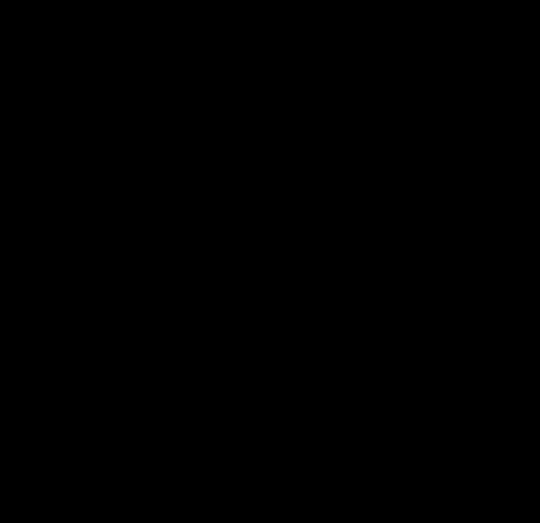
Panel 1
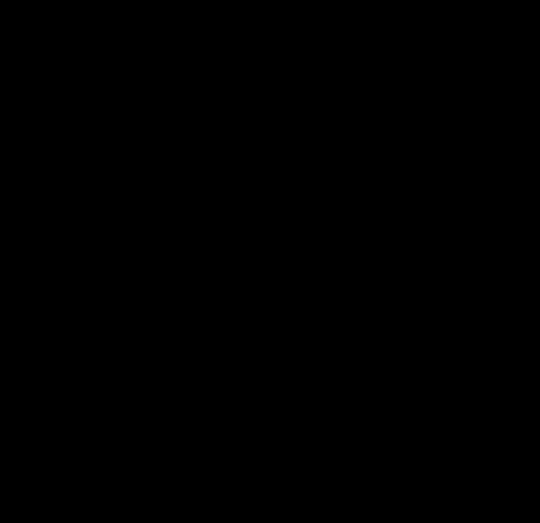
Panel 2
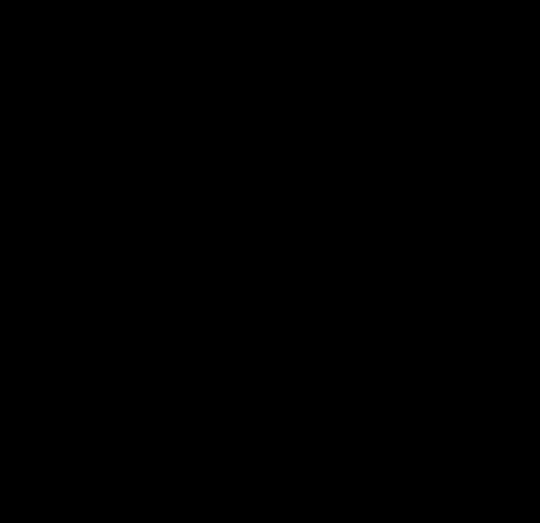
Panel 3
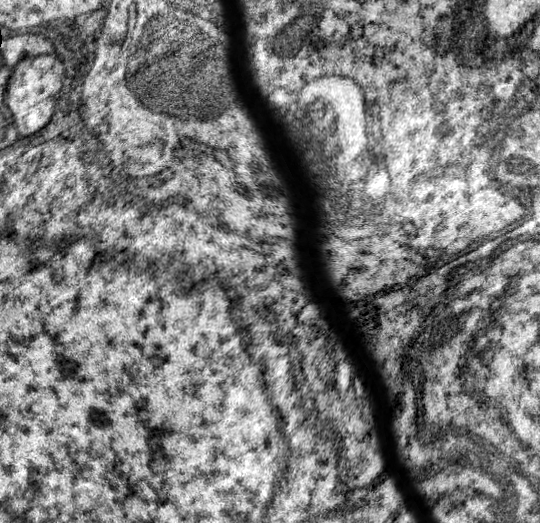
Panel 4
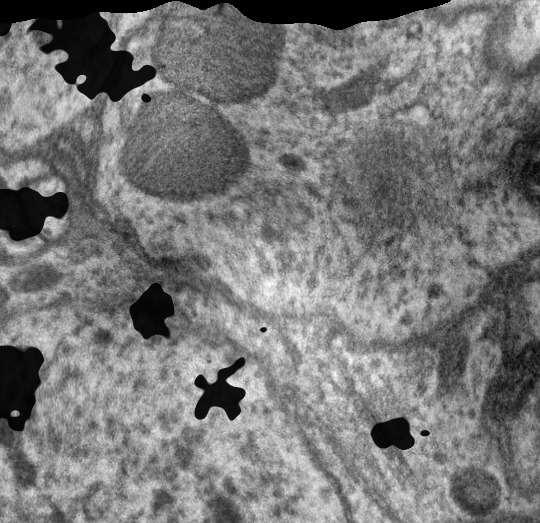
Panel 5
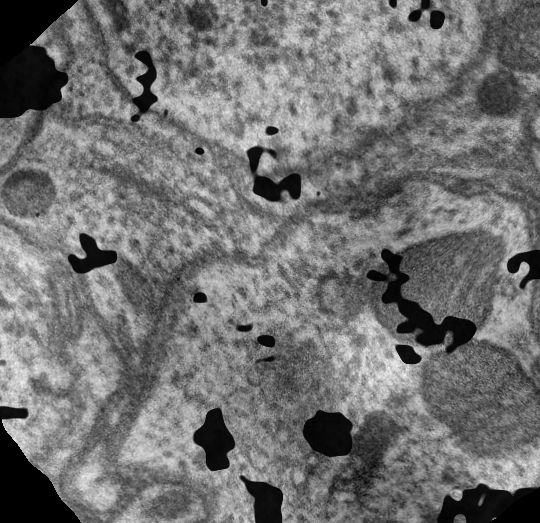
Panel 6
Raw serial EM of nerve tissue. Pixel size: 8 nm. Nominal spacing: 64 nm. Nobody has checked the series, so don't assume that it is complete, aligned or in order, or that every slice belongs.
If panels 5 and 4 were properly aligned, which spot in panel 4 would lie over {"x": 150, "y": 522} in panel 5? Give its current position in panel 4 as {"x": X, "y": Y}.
{"x": 84, "y": 437}

